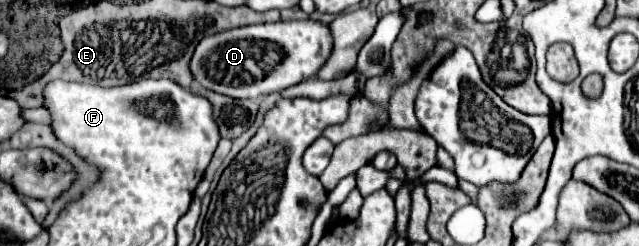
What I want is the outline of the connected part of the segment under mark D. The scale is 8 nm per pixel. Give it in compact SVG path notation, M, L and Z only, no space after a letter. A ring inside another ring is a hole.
M314 20L254 24L204 36L190 58L190 70L194 80L212 92L230 98L258 98L314 76L328 58L330 46L328 26Z

